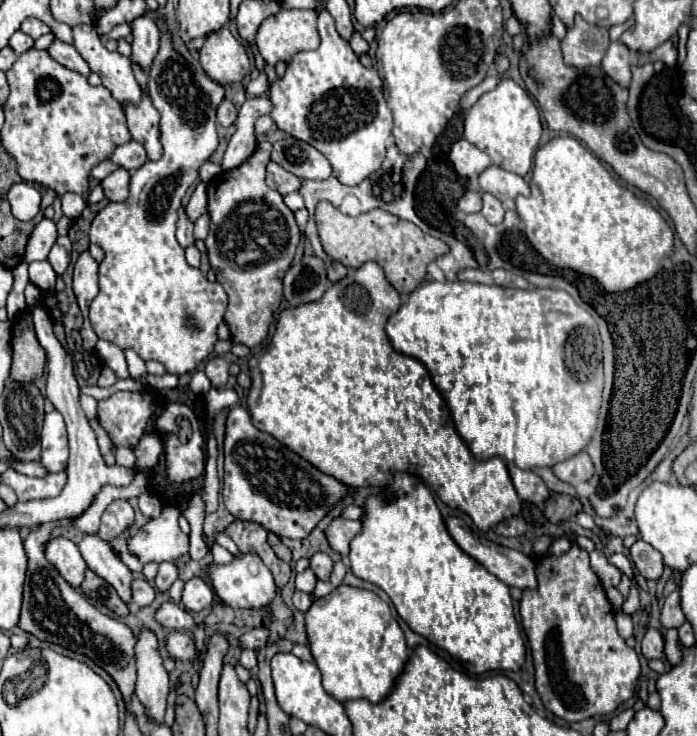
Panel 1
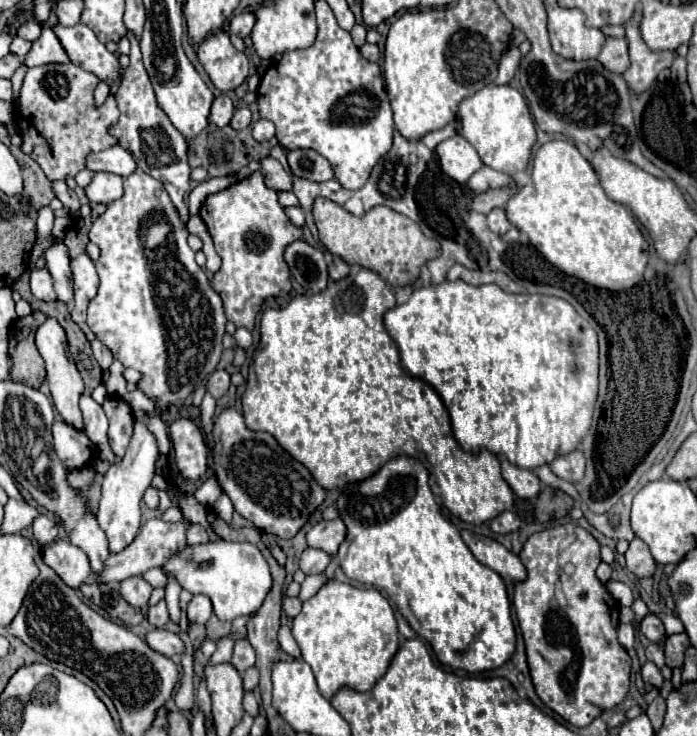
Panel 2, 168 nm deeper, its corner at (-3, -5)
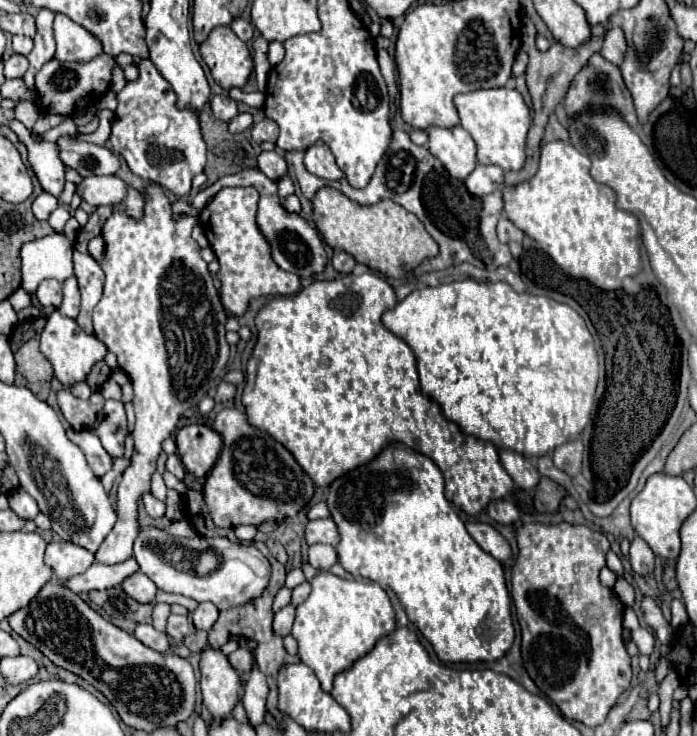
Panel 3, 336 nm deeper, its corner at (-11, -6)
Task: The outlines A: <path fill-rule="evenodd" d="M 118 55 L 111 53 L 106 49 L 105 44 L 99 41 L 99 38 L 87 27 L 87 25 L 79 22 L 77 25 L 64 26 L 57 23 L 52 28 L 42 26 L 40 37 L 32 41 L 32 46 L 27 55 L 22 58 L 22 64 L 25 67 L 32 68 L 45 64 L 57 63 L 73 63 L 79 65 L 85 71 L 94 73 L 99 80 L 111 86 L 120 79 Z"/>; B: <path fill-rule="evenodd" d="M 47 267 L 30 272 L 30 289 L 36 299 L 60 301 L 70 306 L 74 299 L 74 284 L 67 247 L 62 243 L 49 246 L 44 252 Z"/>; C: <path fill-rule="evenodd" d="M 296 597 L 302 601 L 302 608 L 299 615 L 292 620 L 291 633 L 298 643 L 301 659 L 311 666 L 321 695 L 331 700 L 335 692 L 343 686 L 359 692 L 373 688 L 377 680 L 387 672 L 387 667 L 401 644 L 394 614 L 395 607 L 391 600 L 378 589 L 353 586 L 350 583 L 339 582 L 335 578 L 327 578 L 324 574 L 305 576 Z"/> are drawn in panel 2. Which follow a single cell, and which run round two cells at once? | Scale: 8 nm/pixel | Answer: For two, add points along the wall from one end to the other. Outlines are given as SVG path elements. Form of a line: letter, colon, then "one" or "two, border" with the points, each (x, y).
A: two, border (52, 28), (51, 30), (59, 41), (69, 62)
B: two, border (46, 267), (52, 279), (52, 287), (56, 299)
C: two, border (328, 578), (312, 595), (302, 602)

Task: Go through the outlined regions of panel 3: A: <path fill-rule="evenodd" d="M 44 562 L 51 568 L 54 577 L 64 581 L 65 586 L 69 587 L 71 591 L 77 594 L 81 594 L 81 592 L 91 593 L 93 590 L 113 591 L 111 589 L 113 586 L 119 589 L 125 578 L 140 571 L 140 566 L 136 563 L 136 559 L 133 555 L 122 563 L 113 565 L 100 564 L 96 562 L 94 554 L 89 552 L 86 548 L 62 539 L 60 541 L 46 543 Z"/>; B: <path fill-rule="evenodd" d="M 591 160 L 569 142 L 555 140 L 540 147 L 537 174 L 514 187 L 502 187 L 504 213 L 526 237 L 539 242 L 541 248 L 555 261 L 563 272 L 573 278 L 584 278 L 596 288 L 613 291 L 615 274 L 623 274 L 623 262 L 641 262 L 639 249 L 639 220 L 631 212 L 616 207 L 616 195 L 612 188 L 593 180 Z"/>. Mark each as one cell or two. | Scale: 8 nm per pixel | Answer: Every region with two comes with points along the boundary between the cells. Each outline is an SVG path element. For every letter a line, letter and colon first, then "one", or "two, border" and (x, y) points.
A: two, border (95, 562), (93, 561), (82, 572), (72, 575), (64, 581)
B: one

